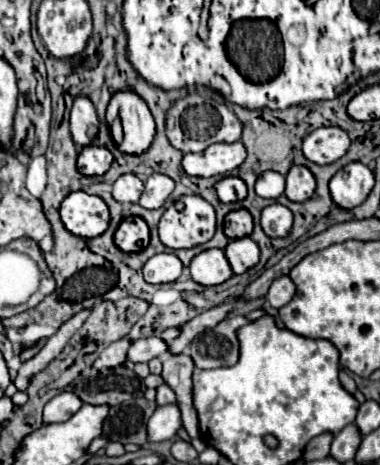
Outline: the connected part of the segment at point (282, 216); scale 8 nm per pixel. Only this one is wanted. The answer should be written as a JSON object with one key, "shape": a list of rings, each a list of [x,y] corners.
{"shape":[[[272,204],[264,208],[262,230],[270,238],[286,238],[292,230],[292,212],[282,204]]]}

